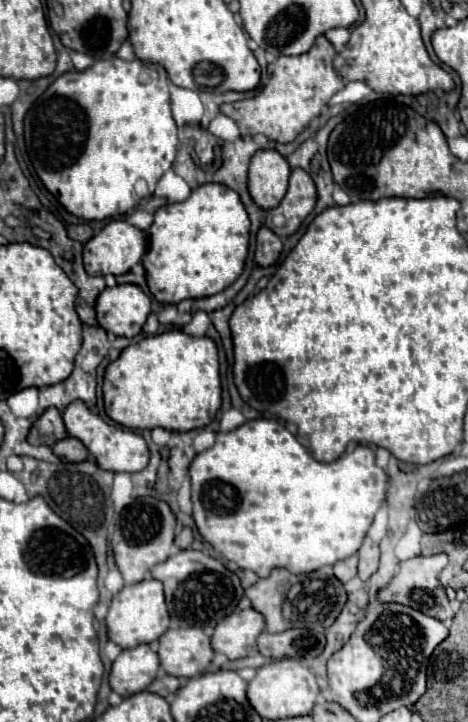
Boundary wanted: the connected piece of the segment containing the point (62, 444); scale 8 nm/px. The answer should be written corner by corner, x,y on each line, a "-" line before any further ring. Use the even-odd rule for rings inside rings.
66,437
66,439
58,441
58,443
52,447
52,451
54,451
54,455
58,455
62,461
74,461
74,463
78,463
78,461
84,461
84,459
88,457
86,447
84,447
78,439
74,439
74,437

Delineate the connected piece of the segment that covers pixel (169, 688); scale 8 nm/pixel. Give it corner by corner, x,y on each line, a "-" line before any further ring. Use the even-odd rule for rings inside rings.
160,673
160,675
150,683
148,691
150,691
150,693
156,693
156,695
160,695
160,697
164,697
164,699
170,699
170,697
178,691
178,687
180,687
180,681
178,681
176,677
172,677
172,675
168,675
168,673

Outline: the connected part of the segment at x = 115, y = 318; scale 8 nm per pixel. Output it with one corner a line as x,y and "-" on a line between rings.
116,285
98,295
96,319
108,333
134,337
142,331
150,305
148,295
138,285

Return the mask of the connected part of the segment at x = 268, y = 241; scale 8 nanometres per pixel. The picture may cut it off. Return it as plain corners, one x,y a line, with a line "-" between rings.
260,227
256,235
256,251
254,251
254,263
260,267
270,267
282,251
282,241
276,233
272,233
268,227

